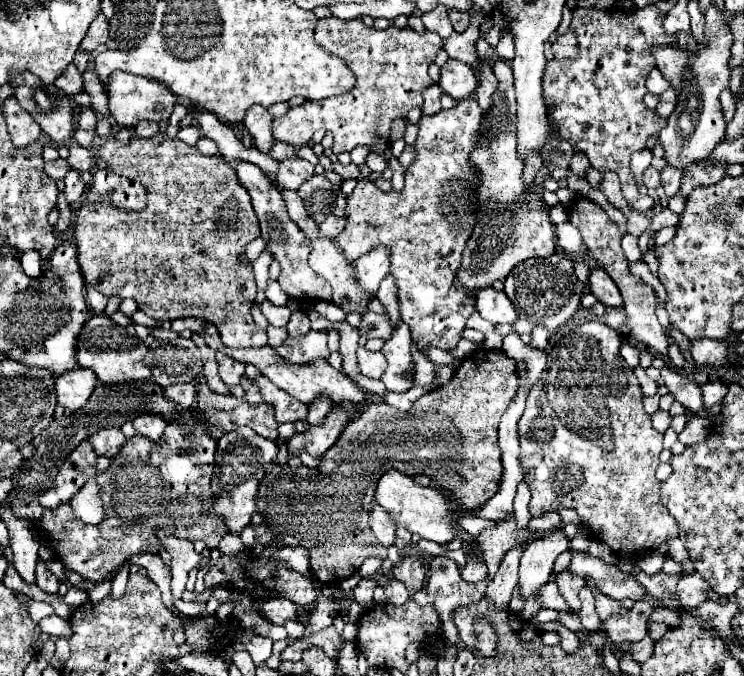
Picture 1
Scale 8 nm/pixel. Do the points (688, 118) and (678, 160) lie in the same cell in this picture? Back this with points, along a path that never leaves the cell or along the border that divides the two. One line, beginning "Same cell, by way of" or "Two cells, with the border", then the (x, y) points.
Same cell, by way of (682, 133), (674, 159)

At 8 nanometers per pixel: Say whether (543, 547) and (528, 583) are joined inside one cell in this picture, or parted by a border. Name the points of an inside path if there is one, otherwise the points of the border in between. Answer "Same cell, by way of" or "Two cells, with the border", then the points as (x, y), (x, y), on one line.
Same cell, by way of (533, 565)

